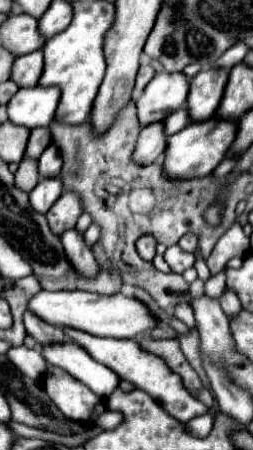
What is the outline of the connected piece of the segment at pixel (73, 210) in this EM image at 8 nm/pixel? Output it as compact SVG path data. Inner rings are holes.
M63 192L61 198L53 204L53 208L47 212L49 226L55 234L63 234L65 230L73 228L77 224L77 218L81 216L81 198L73 192Z

